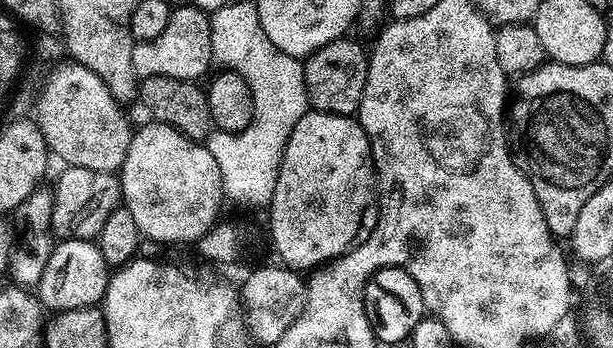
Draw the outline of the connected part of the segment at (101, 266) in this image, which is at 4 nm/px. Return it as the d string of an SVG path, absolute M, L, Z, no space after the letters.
M61 240L54 243L51 258L43 266L43 278L35 286L35 295L50 313L79 310L100 305L109 285L111 266L92 240Z

